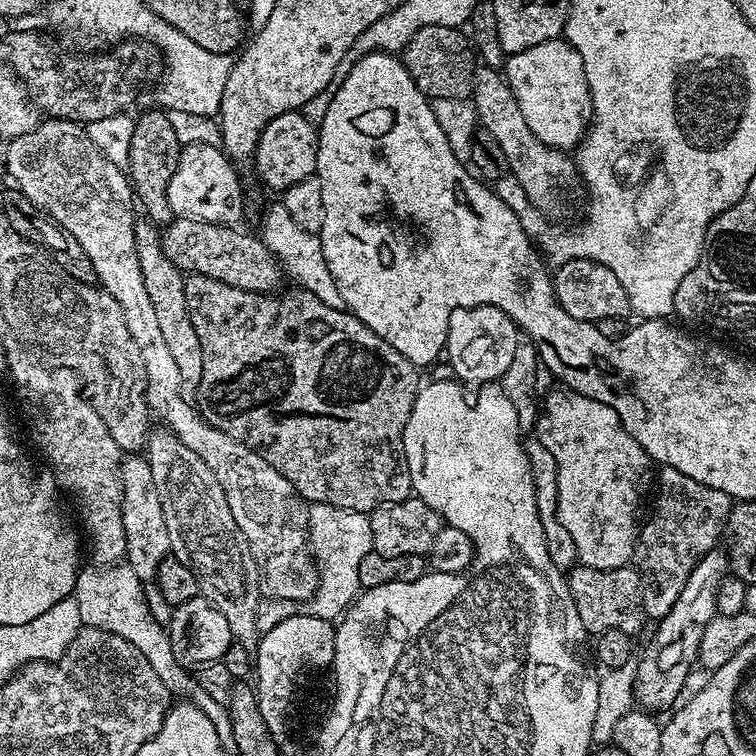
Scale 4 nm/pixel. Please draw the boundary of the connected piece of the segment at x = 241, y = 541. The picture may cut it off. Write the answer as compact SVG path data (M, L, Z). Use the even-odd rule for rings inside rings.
M160 426L149 435L146 445L146 459L150 466L150 474L154 474L154 487L158 489L158 502L162 502L162 514L166 517L166 530L170 534L171 555L178 558L198 578L200 595L218 609L230 622L233 641L240 641L249 650L255 649L258 643L255 614L262 599L260 571L254 562L254 554L250 554L250 546L238 530L238 522L234 522L234 514L230 514L230 502L226 502L226 494L214 478L214 470L194 454L187 446L182 446L180 439Z

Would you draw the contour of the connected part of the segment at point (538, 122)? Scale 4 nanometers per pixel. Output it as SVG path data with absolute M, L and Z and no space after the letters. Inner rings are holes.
M547 40L538 46L530 46L530 50L511 53L507 57L502 71L508 81L514 98L518 98L518 110L522 110L522 118L526 118L526 126L534 132L546 146L563 150L575 149L592 122L592 95L586 82L586 70L582 62L582 54L568 45L568 41Z

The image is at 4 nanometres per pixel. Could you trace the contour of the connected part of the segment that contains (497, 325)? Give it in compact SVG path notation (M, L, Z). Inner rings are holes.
M483 304L454 310L450 314L446 345L446 360L448 356L448 364L453 372L451 375L468 386L483 386L499 381L510 367L521 335L515 322L498 306Z

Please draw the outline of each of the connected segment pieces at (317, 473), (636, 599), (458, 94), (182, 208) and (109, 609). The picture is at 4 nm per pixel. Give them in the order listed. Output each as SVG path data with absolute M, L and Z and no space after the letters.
M188 274L184 278L184 289L190 322L194 322L198 342L202 342L202 374L200 384L196 387L194 403L211 428L222 430L222 434L230 434L230 438L242 442L247 448L266 458L266 462L270 462L270 466L274 466L274 470L278 470L282 478L289 480L294 490L309 505L329 504L348 511L370 514L378 506L402 502L413 495L410 466L404 453L404 427L422 384L422 380L416 377L417 365L411 364L405 356L398 354L398 350L394 350L394 346L378 338L378 334L374 334L374 330L367 328L357 316L344 308L326 306L326 302L314 298L314 294L299 286L293 287L293 292L265 294L238 290L214 278Z
M576 566L567 573L568 589L572 592L572 601L578 610L578 624L582 629L599 634L606 630L622 630L636 634L646 624L642 606L642 586L640 572L632 566L615 568L607 572L597 568Z
M422 26L422 30L418 30L408 39L402 59L410 78L414 78L418 90L422 90L424 96L432 100L468 100L471 97L472 79L478 67L478 60L469 37L460 28Z
M185 143L181 147L178 166L174 166L174 178L170 178L168 187L170 210L173 217L182 220L236 226L244 216L244 188L236 173L237 165L223 147L213 144Z
M127 564L107 566L86 566L76 576L75 590L72 599L78 604L81 625L89 628L104 629L108 633L118 634L126 641L138 647L138 652L146 658L154 672L166 686L169 695L186 699L209 718L217 731L218 740L226 754L234 754L237 746L234 743L233 730L230 727L228 709L214 701L202 688L199 679L185 665L174 657L167 627L154 616L147 600L145 583L138 578L132 567Z

